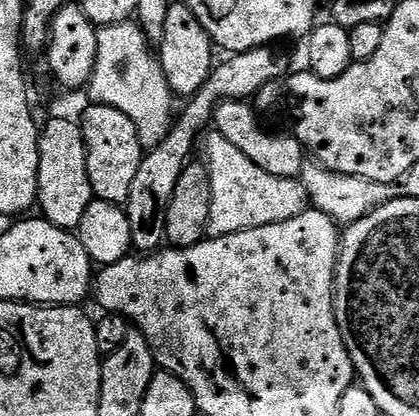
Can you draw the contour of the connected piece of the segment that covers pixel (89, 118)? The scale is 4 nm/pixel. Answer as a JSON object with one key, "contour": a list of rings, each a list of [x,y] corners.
{"contour":[[[88,104],[88,109],[81,116],[81,128],[85,147],[87,148],[87,166],[92,194],[98,200],[108,201],[114,205],[123,205],[129,199],[129,187],[141,167],[145,152],[137,127],[129,115],[117,111],[117,107]]]}

